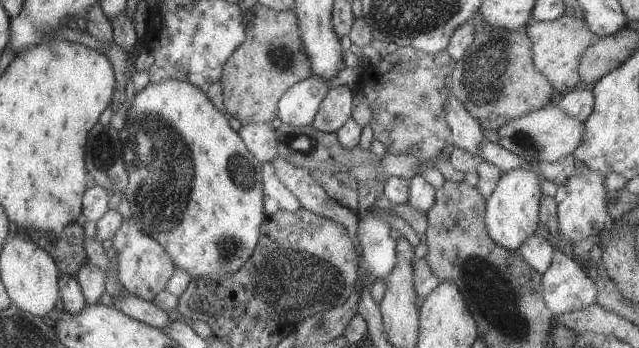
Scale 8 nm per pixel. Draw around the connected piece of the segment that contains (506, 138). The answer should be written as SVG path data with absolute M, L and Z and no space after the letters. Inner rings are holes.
M554 101L539 110L531 111L503 123L496 130L498 136L496 142L500 144L500 147L514 155L523 158L536 157L539 161L553 162L571 154L574 148L578 147L583 133L583 123L562 113Z

